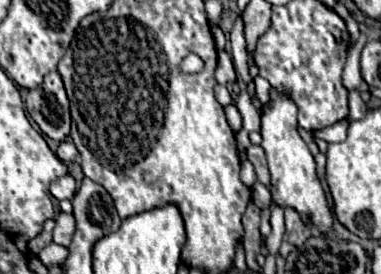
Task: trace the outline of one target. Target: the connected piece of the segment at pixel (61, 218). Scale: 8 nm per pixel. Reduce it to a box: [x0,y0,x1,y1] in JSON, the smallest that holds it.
[54,212,76,246]

